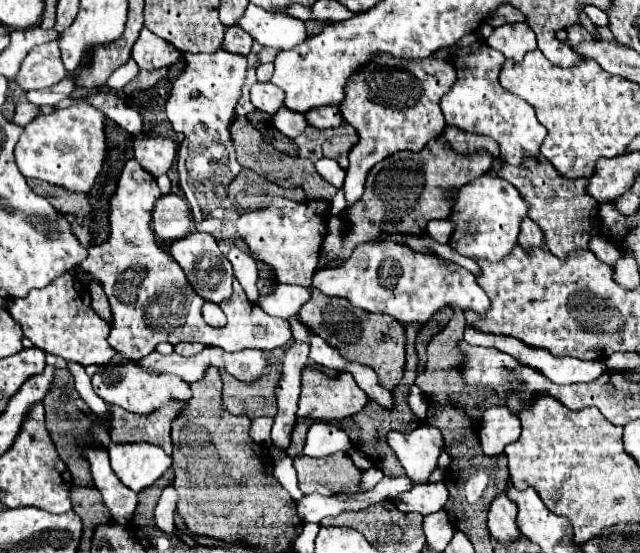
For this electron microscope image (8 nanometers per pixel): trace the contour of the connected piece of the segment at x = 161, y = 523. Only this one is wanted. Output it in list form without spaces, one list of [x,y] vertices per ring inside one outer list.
[[[167,486],[163,490],[163,494],[159,496],[159,502],[155,506],[155,524],[159,530],[167,532],[167,534],[175,534],[175,522],[173,522],[173,514],[175,514],[175,504],[177,504],[177,492],[173,486]]]

